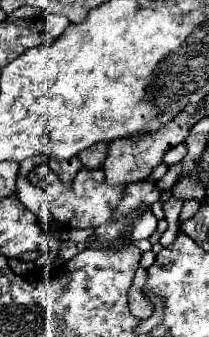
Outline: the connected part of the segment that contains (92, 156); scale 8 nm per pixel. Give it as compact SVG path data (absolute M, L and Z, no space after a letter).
M101 142L101 146L89 146L89 150L83 150L83 152L79 154L83 166L85 166L85 168L97 168L97 166L103 166L107 148L109 148L109 144Z

